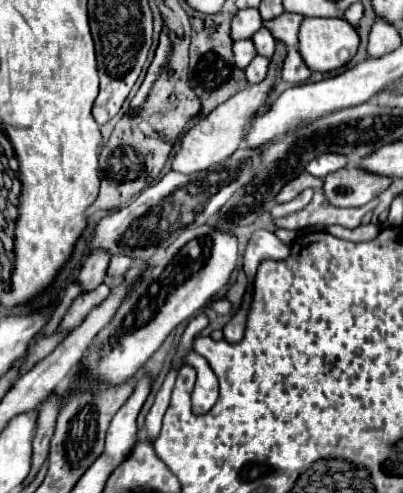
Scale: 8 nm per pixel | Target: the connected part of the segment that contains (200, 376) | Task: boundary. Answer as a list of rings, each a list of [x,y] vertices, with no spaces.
[[[190,350],[186,354],[184,364],[190,364],[196,370],[196,382],[191,393],[193,412],[204,414],[218,400],[218,380],[216,380],[216,374],[208,366],[208,362],[200,354],[196,354],[194,350]]]

